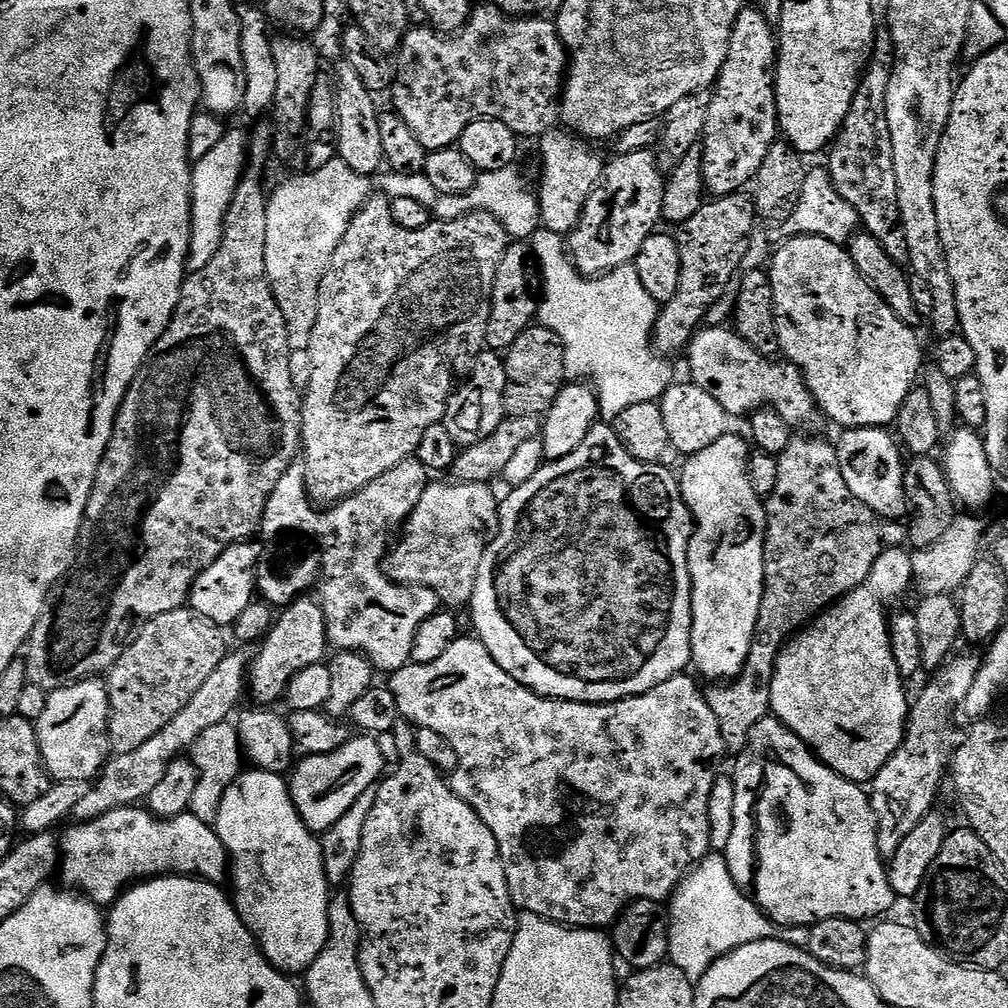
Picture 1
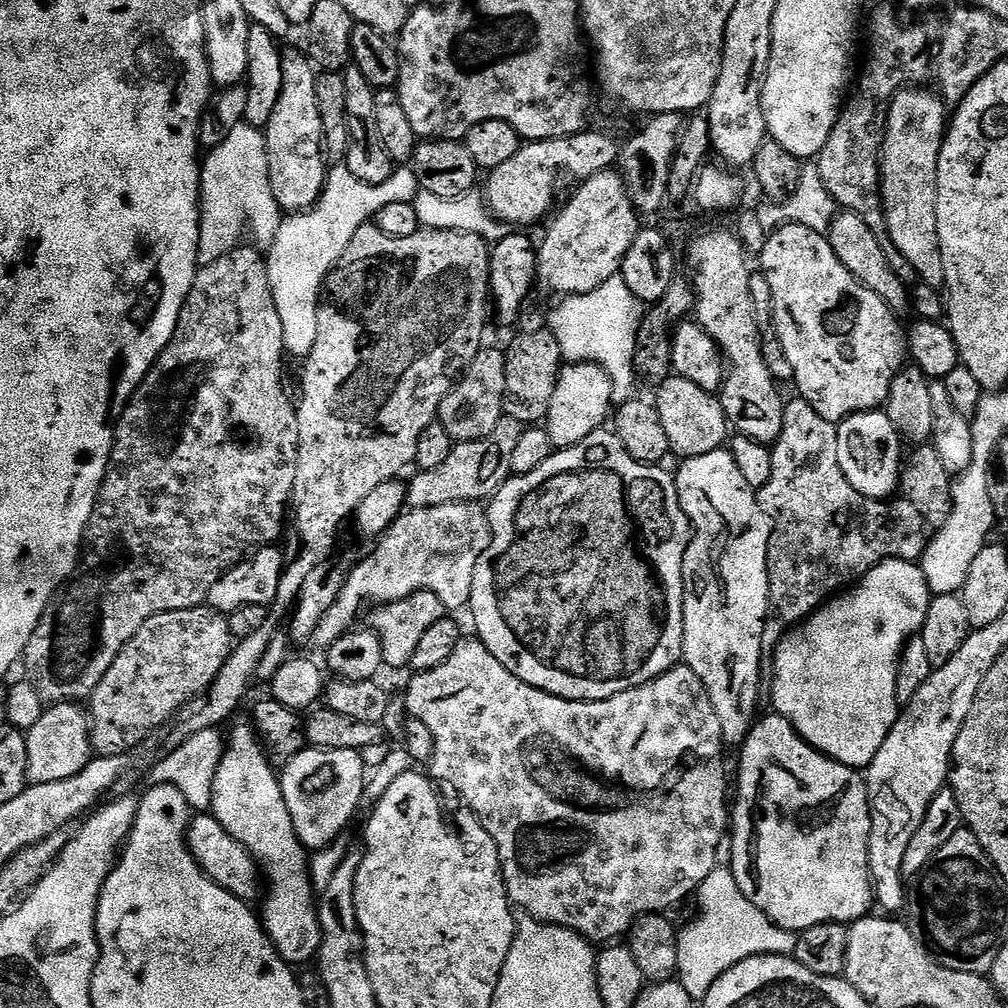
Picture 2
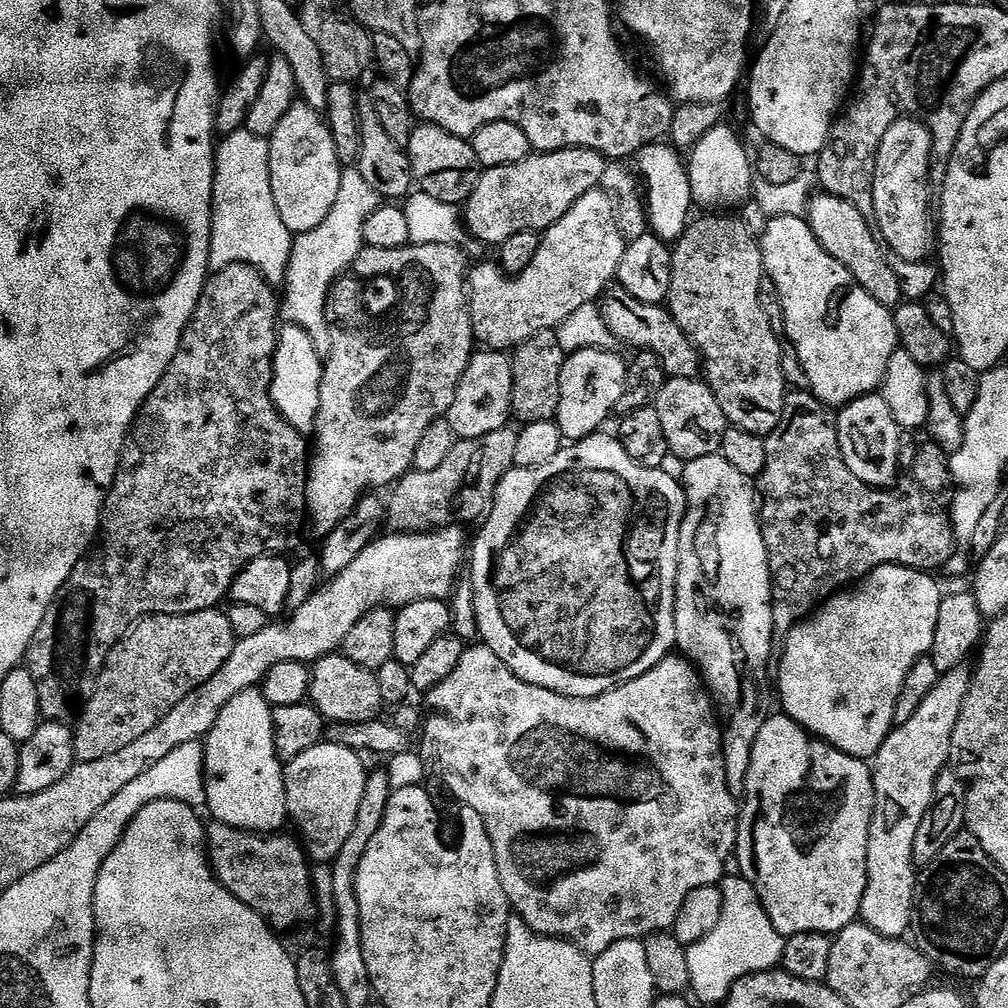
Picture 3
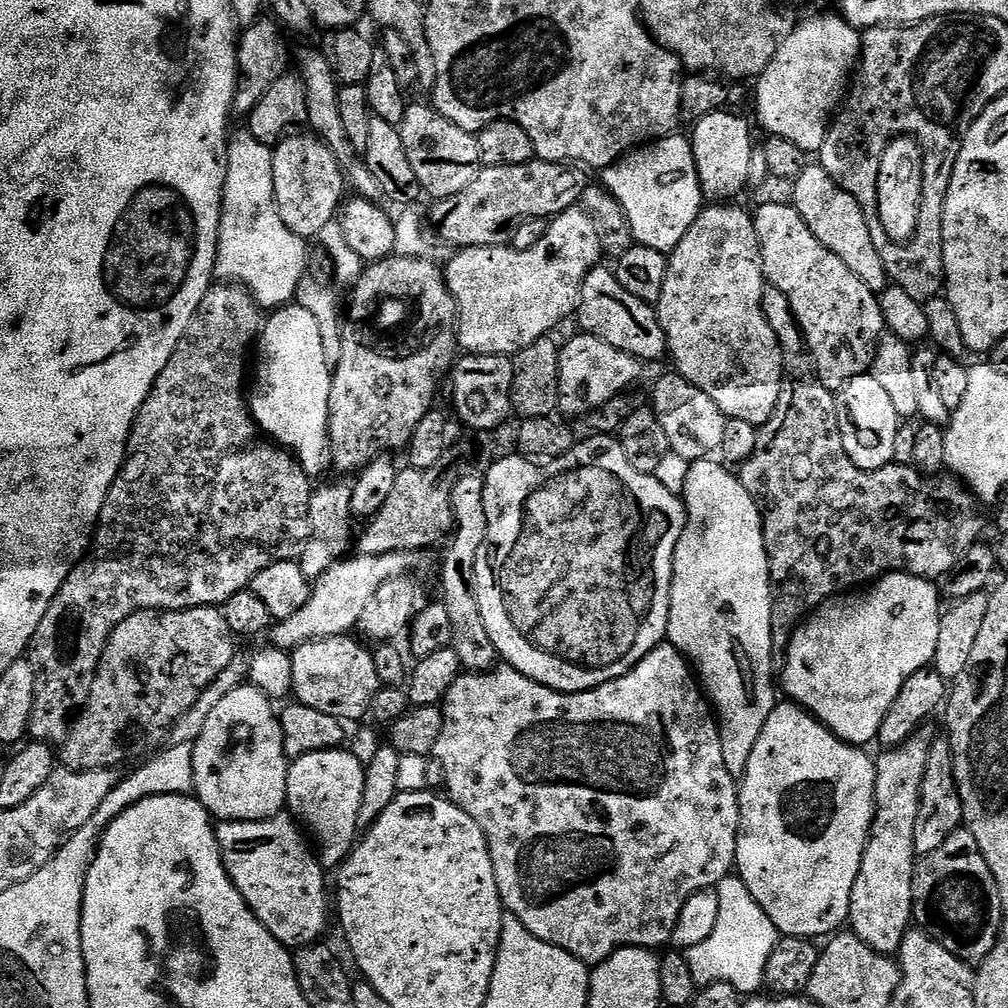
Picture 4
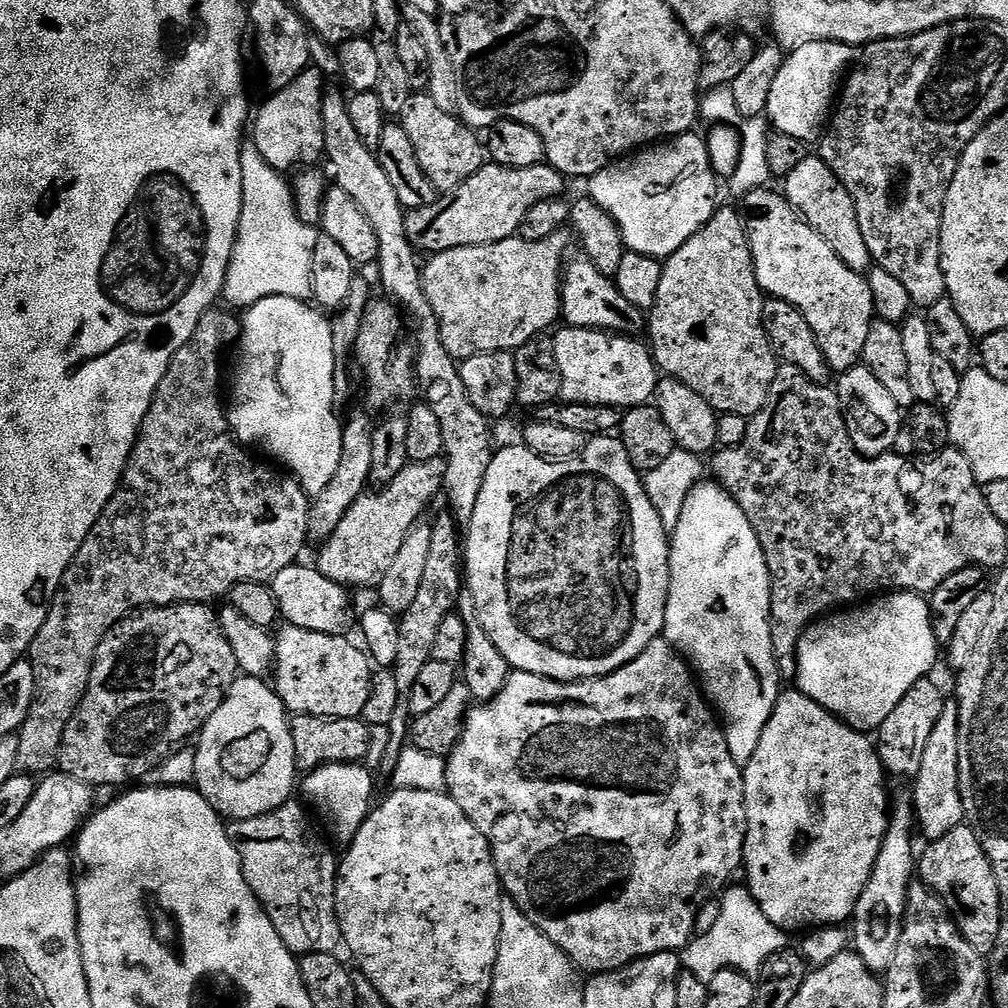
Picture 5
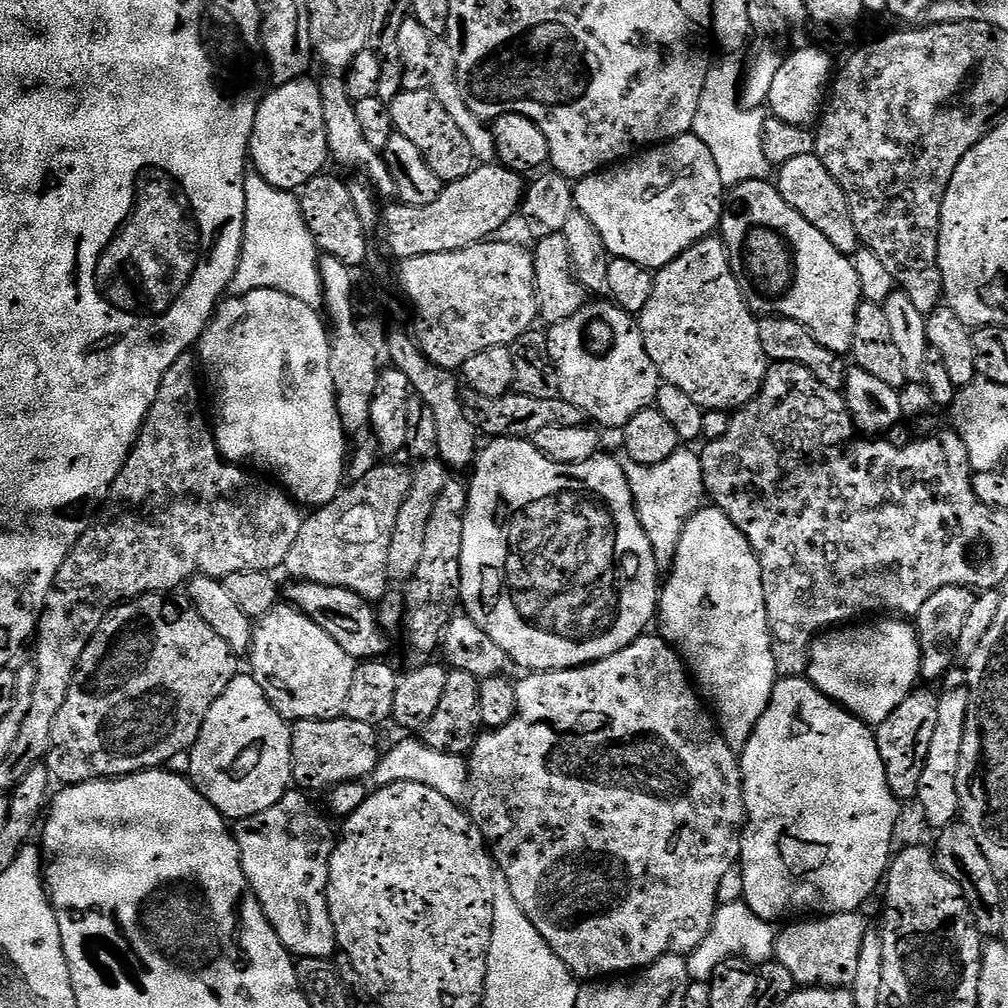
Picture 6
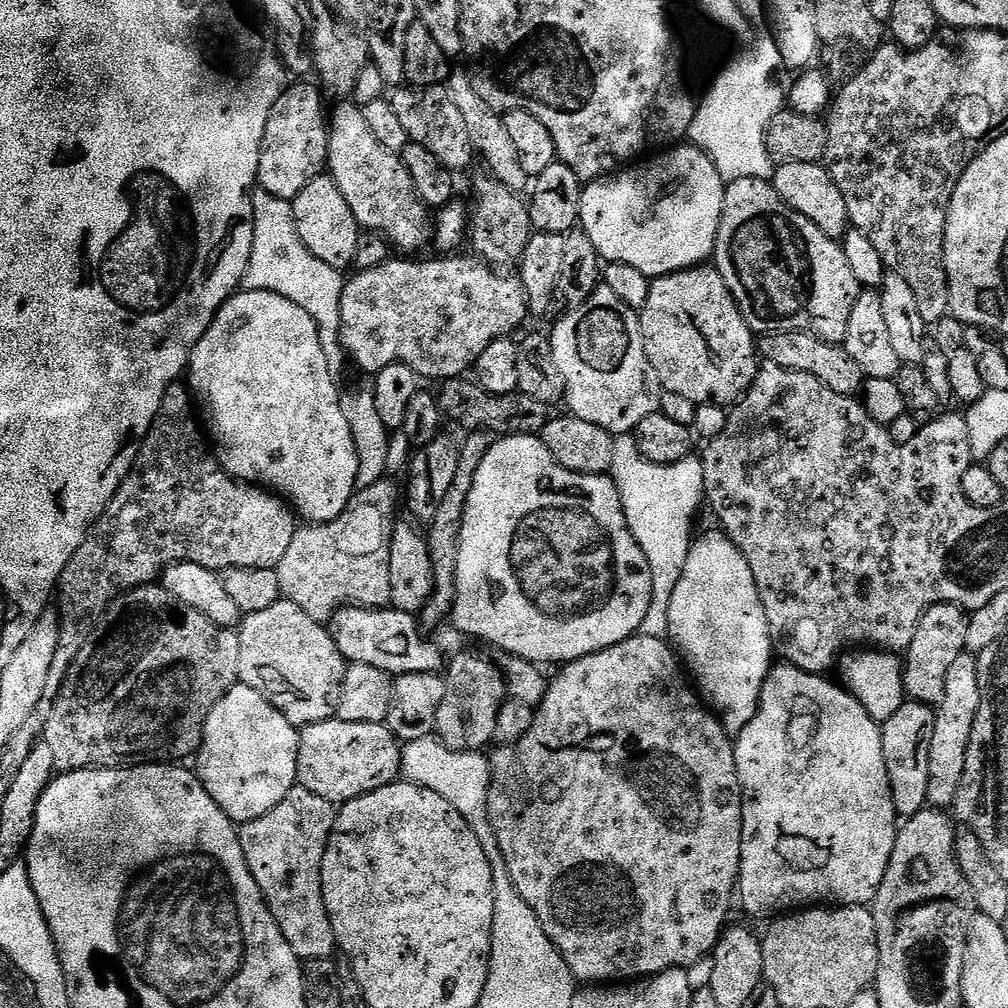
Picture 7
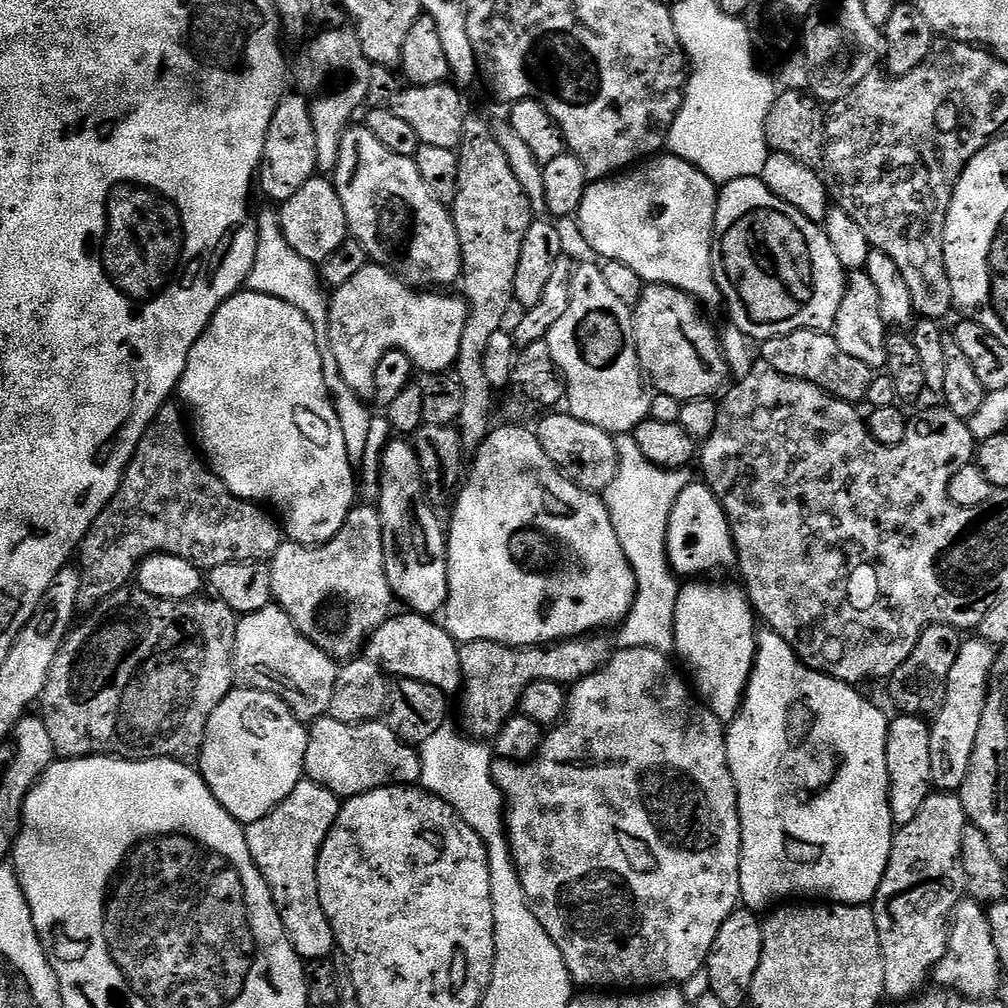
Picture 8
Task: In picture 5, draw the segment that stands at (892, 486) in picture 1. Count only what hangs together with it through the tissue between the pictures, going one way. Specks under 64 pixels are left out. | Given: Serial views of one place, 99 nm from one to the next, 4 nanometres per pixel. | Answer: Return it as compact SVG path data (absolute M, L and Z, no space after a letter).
M863 366L839 373L834 391L840 398L840 412L844 415L844 425L848 431L848 437L852 440L852 447L860 455L869 458L891 453L894 438L902 427L900 404L896 401L899 399L893 392L886 390L886 386L882 386L882 382L874 378L871 370Z

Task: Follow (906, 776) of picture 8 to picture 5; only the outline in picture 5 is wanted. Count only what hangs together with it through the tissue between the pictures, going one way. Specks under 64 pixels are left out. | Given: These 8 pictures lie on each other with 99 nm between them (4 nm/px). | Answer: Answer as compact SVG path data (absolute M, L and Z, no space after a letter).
M932 678L914 682L914 686L906 690L902 702L898 702L898 706L894 706L894 711L886 718L886 722L882 722L878 730L880 740L875 741L876 752L880 755L880 765L889 777L915 778L918 770L922 770L922 753L926 751L926 742L934 730L934 725L937 724L938 718L942 718L945 703L943 690Z

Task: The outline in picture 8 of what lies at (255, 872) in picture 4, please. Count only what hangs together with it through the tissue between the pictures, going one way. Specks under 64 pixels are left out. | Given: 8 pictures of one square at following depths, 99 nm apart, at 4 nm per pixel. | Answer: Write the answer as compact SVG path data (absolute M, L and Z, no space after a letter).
M302 778L298 786L279 806L270 810L266 818L247 825L246 846L250 846L250 858L258 866L262 878L270 886L274 906L282 918L282 926L305 961L322 960L333 955L336 939L330 930L330 922L322 910L318 898L318 854L340 813L341 797L326 786L318 786L313 780Z

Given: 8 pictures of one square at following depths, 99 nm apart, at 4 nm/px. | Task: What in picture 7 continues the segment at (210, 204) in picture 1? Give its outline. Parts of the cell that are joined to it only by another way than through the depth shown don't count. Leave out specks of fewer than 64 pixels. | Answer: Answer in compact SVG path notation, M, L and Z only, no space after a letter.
M256 190L252 192L252 209L254 246L250 250L250 262L240 288L246 292L273 292L294 302L294 306L302 306L318 330L318 342L332 376L341 377L344 366L348 364L347 352L340 341L345 273L339 268L326 266L326 262L314 258L314 254L306 250L294 226L292 201L274 198L274 194Z

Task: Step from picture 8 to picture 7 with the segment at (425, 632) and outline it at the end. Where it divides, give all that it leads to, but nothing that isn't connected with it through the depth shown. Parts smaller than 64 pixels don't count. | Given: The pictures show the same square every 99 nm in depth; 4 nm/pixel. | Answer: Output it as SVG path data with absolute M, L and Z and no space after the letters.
M337 608L330 617L330 631L338 650L348 664L375 666L377 670L389 672L392 677L418 674L419 672L439 673L445 667L446 656L432 640L423 636L422 625L413 613L400 612L397 608Z

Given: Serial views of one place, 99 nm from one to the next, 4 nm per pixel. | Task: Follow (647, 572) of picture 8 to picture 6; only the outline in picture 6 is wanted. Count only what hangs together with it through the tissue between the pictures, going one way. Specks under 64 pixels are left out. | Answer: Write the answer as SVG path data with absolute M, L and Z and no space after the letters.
M681 446L677 452L670 454L670 458L666 458L666 462L658 462L658 466L642 466L630 459L623 461L626 480L630 482L636 503L636 513L642 528L646 530L646 536L650 538L656 565L662 570L671 569L688 519L706 500L699 455L688 448L691 447Z

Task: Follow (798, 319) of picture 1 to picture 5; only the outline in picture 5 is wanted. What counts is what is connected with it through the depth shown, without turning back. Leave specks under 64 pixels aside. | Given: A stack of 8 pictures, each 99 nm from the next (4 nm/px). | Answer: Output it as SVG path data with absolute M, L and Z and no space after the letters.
M767 187L754 189L742 198L744 230L748 233L754 274L761 293L767 294L771 299L793 304L802 318L806 318L810 330L814 330L816 342L833 373L848 372L861 363L866 334L870 334L870 326L876 316L868 281L861 273L850 270L850 266L846 266L842 258L838 258L838 254L834 254L834 250L826 246L824 239L794 211L779 191L768 191Z

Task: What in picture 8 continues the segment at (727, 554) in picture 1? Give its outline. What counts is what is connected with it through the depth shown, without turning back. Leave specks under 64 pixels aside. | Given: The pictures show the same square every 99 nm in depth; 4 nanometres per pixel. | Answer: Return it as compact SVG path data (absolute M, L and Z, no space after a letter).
M685 583L680 589L674 616L674 652L693 668L690 680L699 699L725 726L735 720L744 703L744 691L756 661L756 624L758 617L743 587Z

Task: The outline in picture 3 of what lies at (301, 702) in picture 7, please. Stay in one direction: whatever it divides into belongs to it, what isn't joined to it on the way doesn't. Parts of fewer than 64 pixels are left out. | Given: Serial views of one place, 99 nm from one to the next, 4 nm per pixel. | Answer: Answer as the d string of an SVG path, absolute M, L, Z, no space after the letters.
M342 654L324 656L311 665L312 681L308 695L313 708L324 715L325 721L334 724L353 724L354 722L370 722L385 711L382 690L378 687L378 678L370 668L358 666L350 658Z

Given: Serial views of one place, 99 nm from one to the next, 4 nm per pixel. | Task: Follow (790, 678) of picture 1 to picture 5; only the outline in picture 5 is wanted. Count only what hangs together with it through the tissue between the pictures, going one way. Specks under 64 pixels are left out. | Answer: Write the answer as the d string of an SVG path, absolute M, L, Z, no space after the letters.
M893 590L887 594L877 595L859 606L852 606L847 610L833 611L831 614L825 615L823 618L809 624L804 633L801 634L800 641L796 647L796 679L794 684L799 692L806 694L806 698L818 702L818 706L822 706L831 716L837 716L845 724L855 728L857 732L872 734L879 730L882 722L886 722L888 715L894 711L894 706L898 706L898 702L902 702L902 697L905 696L906 690L910 690L910 686L914 686L914 682L925 679L931 673L928 671L936 664L936 648L938 649L938 641L934 638L934 630L930 622L928 600L918 592Z

